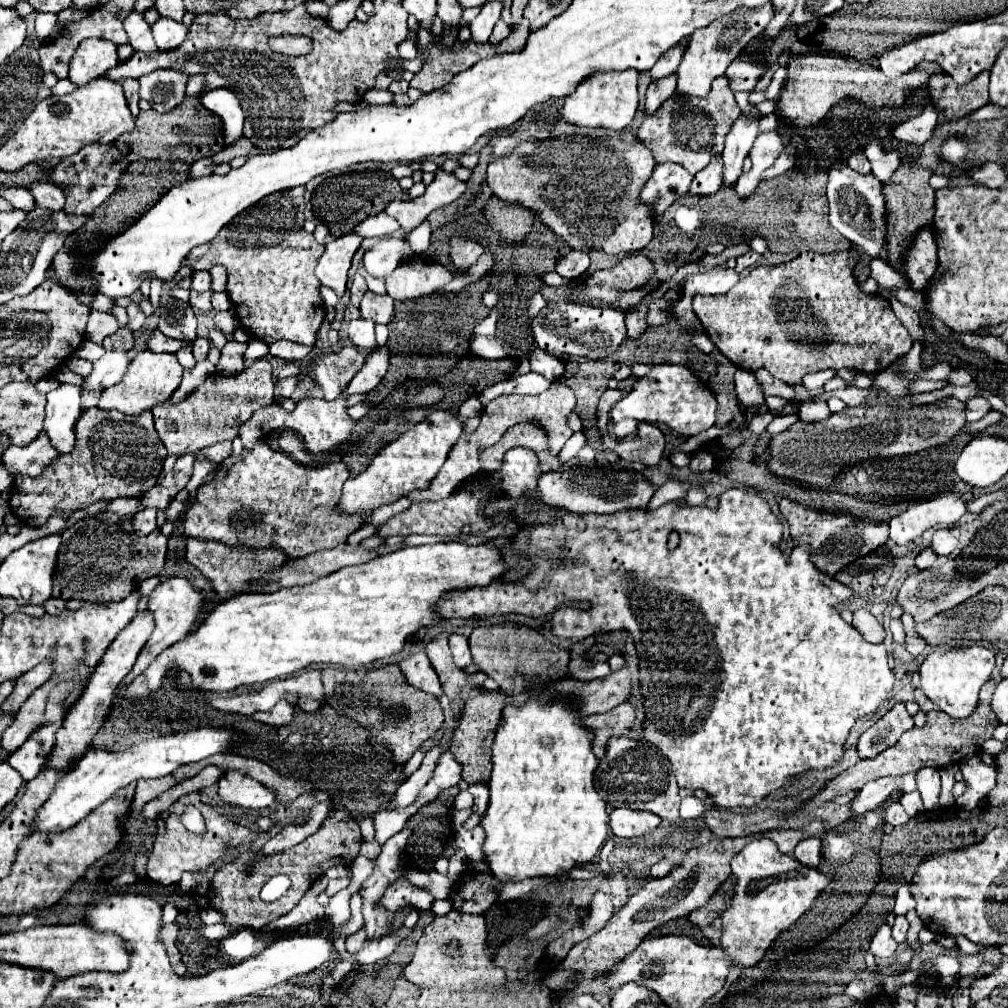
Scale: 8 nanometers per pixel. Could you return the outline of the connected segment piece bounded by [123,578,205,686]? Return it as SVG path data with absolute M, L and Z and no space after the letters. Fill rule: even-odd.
M169 578L169 580L161 582L161 584L149 594L147 610L149 610L149 612L153 614L153 618L155 618L155 628L153 628L151 638L149 638L147 644L143 646L143 650L141 650L141 654L139 654L139 658L137 658L137 662L135 662L135 666L133 666L133 670L131 670L129 676L123 680L125 686L131 684L133 676L139 676L139 674L153 662L153 658L157 658L165 648L177 644L181 638L185 638L185 636L189 634L189 630L193 628L193 624L195 624L195 620L197 620L197 616L199 616L199 612L201 612L201 608L203 608L203 602L205 602L205 596L203 596L199 590L195 590L195 588L193 588L187 580L183 580L183 578Z

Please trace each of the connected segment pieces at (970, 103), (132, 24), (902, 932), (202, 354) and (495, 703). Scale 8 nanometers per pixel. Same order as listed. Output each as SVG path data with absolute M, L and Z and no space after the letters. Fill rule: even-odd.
M983 72L981 76L973 78L969 84L965 84L965 88L957 88L957 84L949 80L949 76L937 74L929 80L927 90L939 114L943 114L947 120L959 120L989 102L987 86L989 72Z
M131 12L125 18L125 32L129 36L129 44L133 46L133 50L139 52L155 52L155 40L151 36L151 26L145 22L143 14L139 12Z
M895 916L895 924L893 924L893 938L899 942L899 948L907 948L907 944L905 944L907 928L909 928L907 918L905 918L905 916Z
M197 338L197 340L193 342L191 348L193 348L193 356L195 356L195 360L201 362L201 360L207 358L207 352L209 352L209 348L211 348L211 342L209 342L207 338Z
M487 692L487 694L479 694L475 698L469 700L469 704L465 706L465 712L461 716L461 724L455 730L455 738L453 744L449 748L449 752L453 754L453 758L461 764L461 776L467 784L479 782L479 780L489 780L489 772L491 772L491 744L495 738L495 730L499 724L499 714L505 702L505 694L503 692Z

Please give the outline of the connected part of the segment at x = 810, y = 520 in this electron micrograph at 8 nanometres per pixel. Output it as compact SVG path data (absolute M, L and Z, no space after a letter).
M781 498L779 510L791 528L793 542L797 546L809 544L811 546L811 562L829 576L837 574L839 570L843 570L849 562L857 560L859 556L871 554L875 548L883 546L889 538L887 522L873 522L865 516L855 516L843 508L837 508L833 512L823 512L823 510L815 510L815 508L803 506L799 502L793 502L789 498Z

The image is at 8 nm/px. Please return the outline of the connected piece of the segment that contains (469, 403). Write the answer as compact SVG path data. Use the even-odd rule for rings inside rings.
M471 396L471 398L467 398L467 400L459 406L459 416L461 416L461 418L473 418L473 416L479 416L481 410L483 410L481 402L479 402L475 396Z

